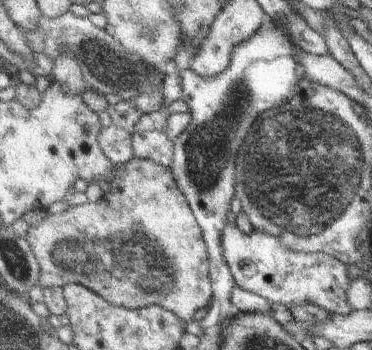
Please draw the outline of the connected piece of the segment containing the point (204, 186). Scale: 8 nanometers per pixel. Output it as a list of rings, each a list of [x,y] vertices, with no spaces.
[[[270,20],[255,37],[245,40],[235,48],[232,53],[231,65],[220,76],[201,77],[192,72],[191,68],[180,73],[181,99],[191,110],[193,124],[174,142],[174,164],[171,170],[174,173],[174,180],[187,198],[187,203],[202,228],[207,251],[210,254],[210,278],[214,289],[214,299],[212,305],[207,309],[208,315],[199,321],[201,329],[209,333],[214,333],[218,328],[221,328],[229,318],[241,314],[232,304],[231,294],[234,292],[236,281],[228,266],[222,246],[223,232],[229,222],[227,218],[231,212],[231,202],[233,202],[233,198],[236,198],[235,169],[238,151],[242,148],[244,141],[249,136],[250,129],[257,123],[259,116],[287,104],[297,92],[299,84],[302,83],[305,76],[305,69],[302,68],[301,60],[299,60],[301,57],[298,56],[299,51],[301,49],[289,40],[287,32],[279,26],[275,26],[274,20]]]

